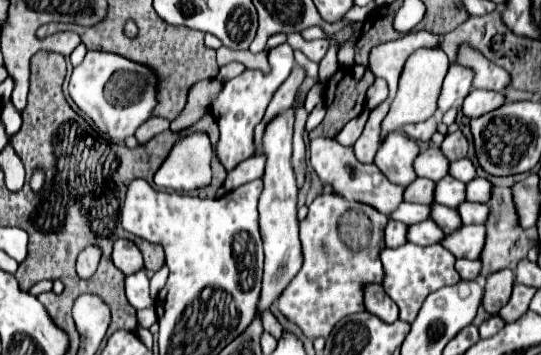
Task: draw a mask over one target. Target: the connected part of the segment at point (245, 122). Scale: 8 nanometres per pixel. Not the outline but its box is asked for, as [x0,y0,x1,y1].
[210,43,296,169]

